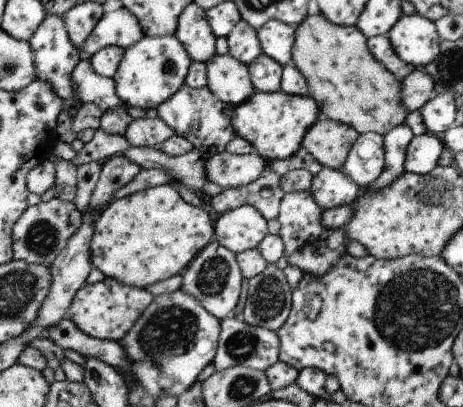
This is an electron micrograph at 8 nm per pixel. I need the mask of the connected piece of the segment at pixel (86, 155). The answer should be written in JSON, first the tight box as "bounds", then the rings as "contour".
{"bounds":[70,128,131,166],"contour":[[[98,128],[93,130],[93,137],[78,151],[77,158],[70,162],[76,166],[90,161],[100,164],[107,158],[120,155],[130,148],[131,144],[128,144],[122,135],[111,135]]]}

